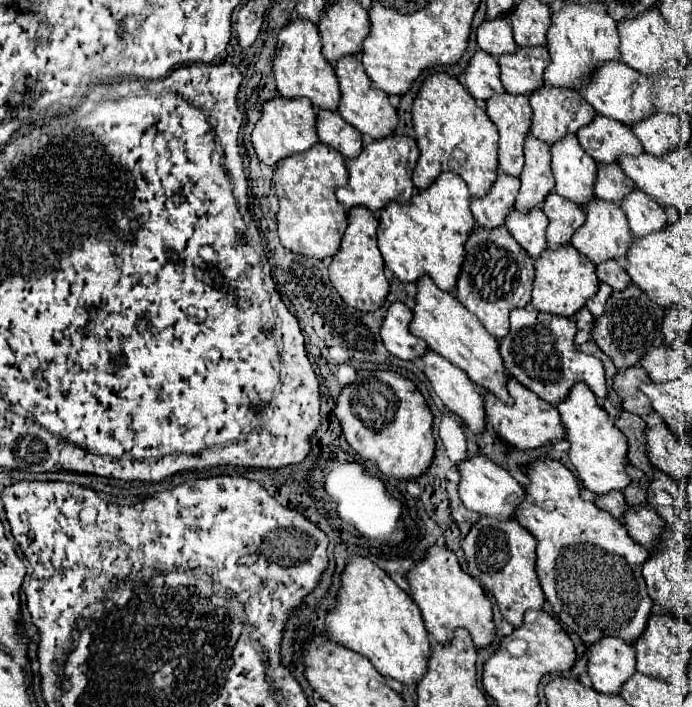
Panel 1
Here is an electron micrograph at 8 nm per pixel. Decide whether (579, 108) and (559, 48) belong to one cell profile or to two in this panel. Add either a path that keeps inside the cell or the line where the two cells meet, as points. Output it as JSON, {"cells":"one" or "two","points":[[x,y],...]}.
{"cells":"two","points":[[544,81],[548,82],[549,85],[561,89],[577,89]]}

